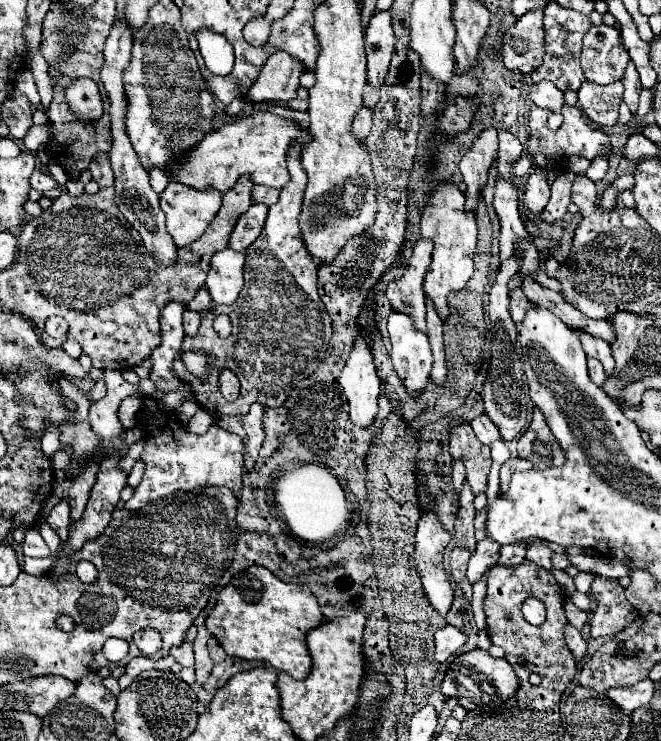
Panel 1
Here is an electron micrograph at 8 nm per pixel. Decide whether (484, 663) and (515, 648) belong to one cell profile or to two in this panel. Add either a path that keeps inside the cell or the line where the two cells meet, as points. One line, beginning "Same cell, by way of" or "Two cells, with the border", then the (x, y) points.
Two cells, with the border (500, 707), (502, 704), (508, 703), (508, 700), (513, 700), (513, 697), (517, 696), (520, 689), (519, 676), (515, 673), (513, 666), (504, 658)

